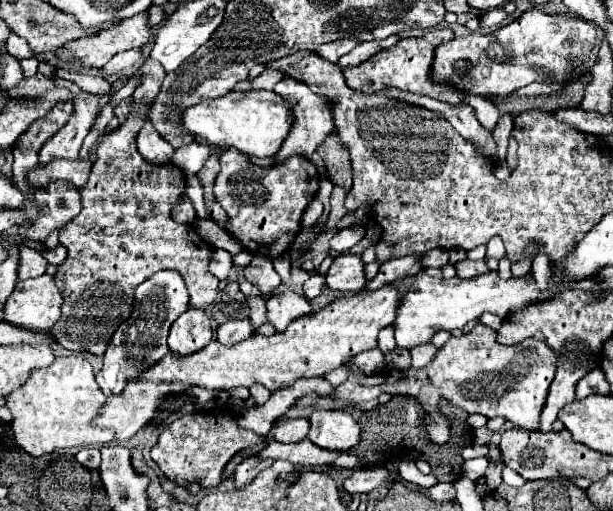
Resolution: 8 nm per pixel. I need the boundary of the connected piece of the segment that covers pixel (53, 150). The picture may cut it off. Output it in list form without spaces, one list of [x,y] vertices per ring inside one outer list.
[[[91,93],[85,99],[77,99],[75,113],[69,119],[69,123],[41,147],[41,151],[39,151],[41,165],[47,165],[47,163],[55,161],[57,157],[59,159],[77,159],[79,157],[83,139],[87,137],[91,123],[95,121],[99,99],[101,99],[99,95],[91,95]]]

